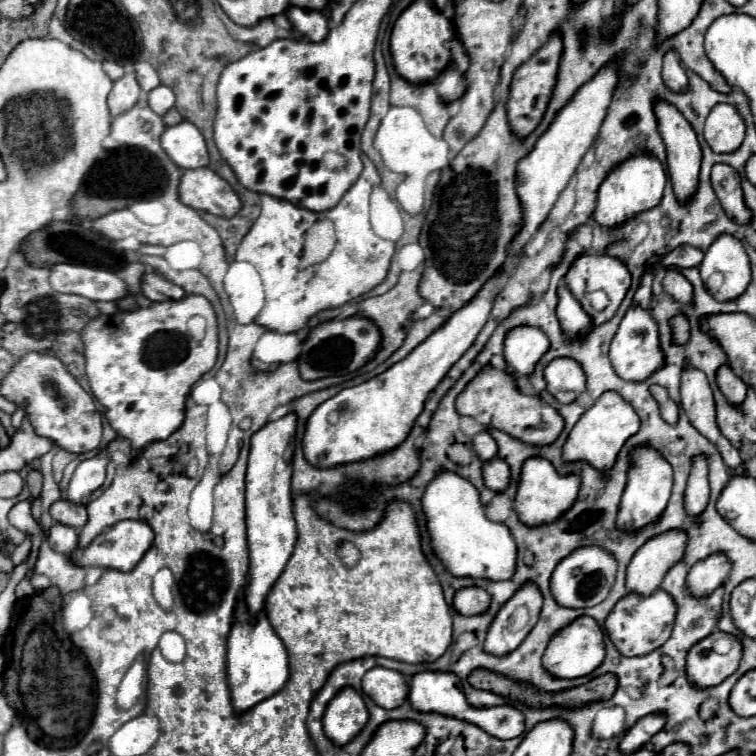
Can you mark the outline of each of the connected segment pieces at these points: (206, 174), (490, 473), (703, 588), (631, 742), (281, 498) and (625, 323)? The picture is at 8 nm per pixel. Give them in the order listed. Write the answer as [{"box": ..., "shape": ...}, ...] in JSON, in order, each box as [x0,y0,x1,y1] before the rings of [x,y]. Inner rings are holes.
[{"box":[177,168,241,218],"shape":[[[209,168],[181,170],[177,194],[183,204],[223,218],[231,218],[241,210],[233,188]]]},{"box":[483,458,509,492],"shape":[[[493,458],[493,462],[483,462],[483,482],[493,492],[503,492],[509,484],[509,466],[501,458]]]},{"box":[687,552,731,596],"shape":[[[715,552],[699,560],[687,576],[687,588],[693,596],[707,596],[719,588],[731,570],[731,562],[723,552]]]},{"box":[621,714,665,754],"shape":[[[647,714],[645,718],[637,720],[637,724],[633,728],[629,728],[627,734],[621,738],[621,750],[627,752],[627,754],[639,750],[663,726],[665,726],[665,716],[663,714]]]},{"box":[245,412,297,616],"shape":[[[289,412],[279,420],[267,422],[263,428],[259,428],[251,436],[251,452],[249,452],[249,464],[247,464],[247,492],[245,492],[245,504],[247,504],[247,542],[249,542],[249,584],[245,588],[245,602],[249,612],[255,616],[265,596],[269,594],[273,582],[279,578],[279,574],[285,568],[285,562],[293,554],[293,546],[297,540],[297,528],[293,520],[293,492],[291,492],[291,462],[285,458],[285,448],[293,440],[297,428],[297,414]]]},{"box":[609,302,663,380],"shape":[[[635,302],[627,308],[617,334],[611,342],[611,350],[609,350],[609,358],[611,364],[615,368],[615,372],[625,378],[625,380],[645,380],[651,372],[655,372],[657,368],[663,366],[663,352],[659,348],[659,336],[657,336],[657,324],[651,318],[651,314],[647,310],[641,310],[641,306],[637,306]]]}]

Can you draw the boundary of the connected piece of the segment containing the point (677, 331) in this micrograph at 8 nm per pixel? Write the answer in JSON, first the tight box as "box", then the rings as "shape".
{"box":[669,314,691,346],"shape":[[[677,314],[677,316],[673,316],[669,320],[669,324],[671,324],[671,330],[673,330],[673,342],[679,344],[679,346],[683,346],[689,340],[689,336],[691,336],[689,334],[691,324],[689,324],[687,316],[685,314]]]}

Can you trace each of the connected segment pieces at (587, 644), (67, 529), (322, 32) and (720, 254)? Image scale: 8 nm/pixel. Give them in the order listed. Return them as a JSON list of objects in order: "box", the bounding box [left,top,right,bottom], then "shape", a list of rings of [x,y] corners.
[{"box":[543,616,605,678],"shape":[[[579,616],[573,622],[569,622],[569,626],[553,634],[543,654],[543,666],[555,678],[581,678],[589,676],[603,662],[603,658],[605,658],[605,644],[599,624],[589,616]]]},{"box":[47,524,79,554],"shape":[[[55,524],[47,530],[47,542],[53,550],[61,552],[61,554],[73,554],[77,548],[79,548],[79,542],[77,542],[79,534],[77,534],[77,528],[73,526],[61,526],[61,524]]]},{"box":[285,6,329,42],"shape":[[[289,6],[289,10],[285,10],[285,16],[293,24],[293,28],[297,28],[305,38],[313,42],[321,42],[329,32],[329,22],[319,10]]]},{"box":[699,234,751,302],"shape":[[[731,234],[715,238],[699,264],[699,272],[711,296],[721,302],[737,298],[751,282],[747,252],[741,240]]]}]

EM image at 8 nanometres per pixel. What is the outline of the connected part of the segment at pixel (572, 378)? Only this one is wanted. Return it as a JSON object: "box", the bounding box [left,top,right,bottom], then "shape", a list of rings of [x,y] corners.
{"box":[543,358,585,404],"shape":[[[555,358],[545,366],[543,376],[547,392],[563,404],[577,400],[577,396],[585,392],[585,374],[573,358]]]}

